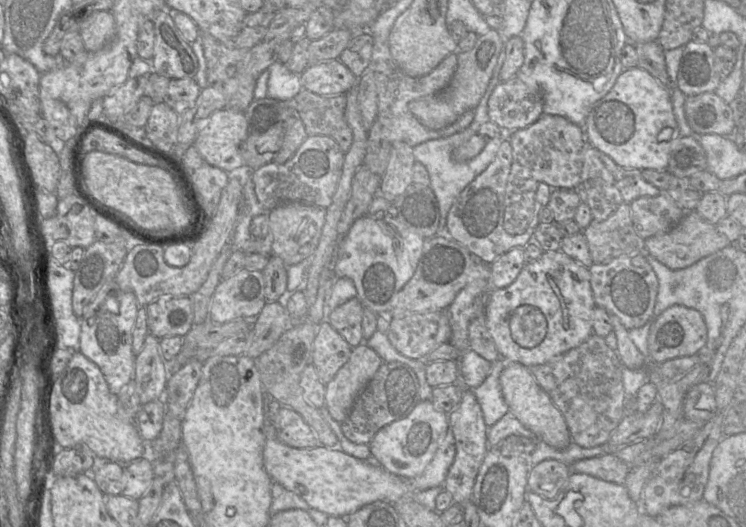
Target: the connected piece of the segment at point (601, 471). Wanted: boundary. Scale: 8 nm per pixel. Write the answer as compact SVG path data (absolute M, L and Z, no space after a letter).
M605 454L576 461L571 466L572 473L587 474L604 481L625 484L631 467L615 454Z

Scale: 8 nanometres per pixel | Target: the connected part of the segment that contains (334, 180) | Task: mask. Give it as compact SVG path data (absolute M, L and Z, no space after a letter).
M327 135L307 136L295 154L285 163L268 163L252 171L258 201L269 212L280 204L305 203L327 209L333 200L344 164L344 152Z

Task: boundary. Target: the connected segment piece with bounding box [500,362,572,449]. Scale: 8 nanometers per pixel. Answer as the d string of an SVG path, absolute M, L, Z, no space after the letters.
M507 362L500 374L500 385L509 411L534 433L536 439L556 449L569 446L572 439L562 413L537 383L528 367L518 362Z

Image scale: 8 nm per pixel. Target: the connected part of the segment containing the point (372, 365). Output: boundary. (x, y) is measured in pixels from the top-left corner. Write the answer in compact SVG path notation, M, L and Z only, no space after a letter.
M365 343L352 348L348 361L325 387L325 405L335 421L346 420L356 398L382 363L381 357Z

